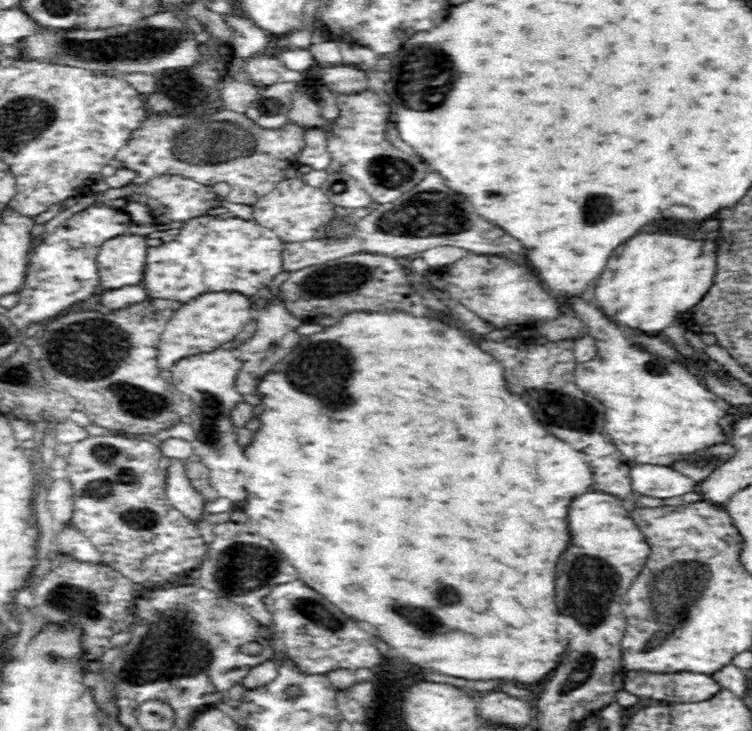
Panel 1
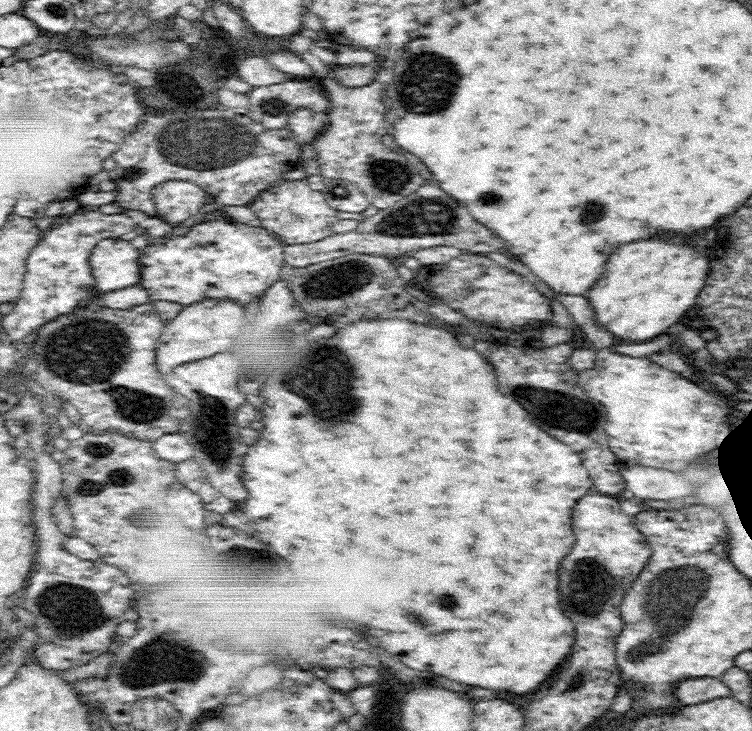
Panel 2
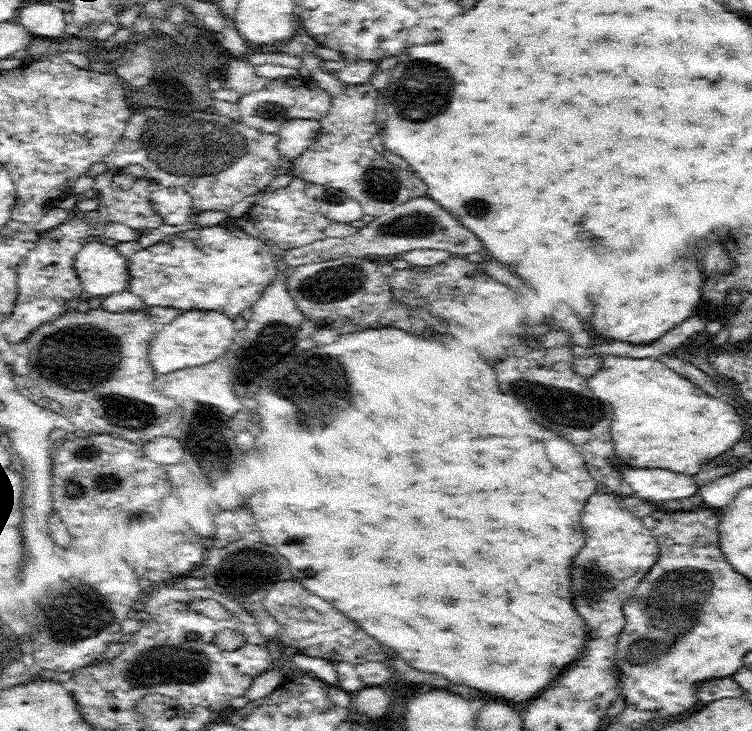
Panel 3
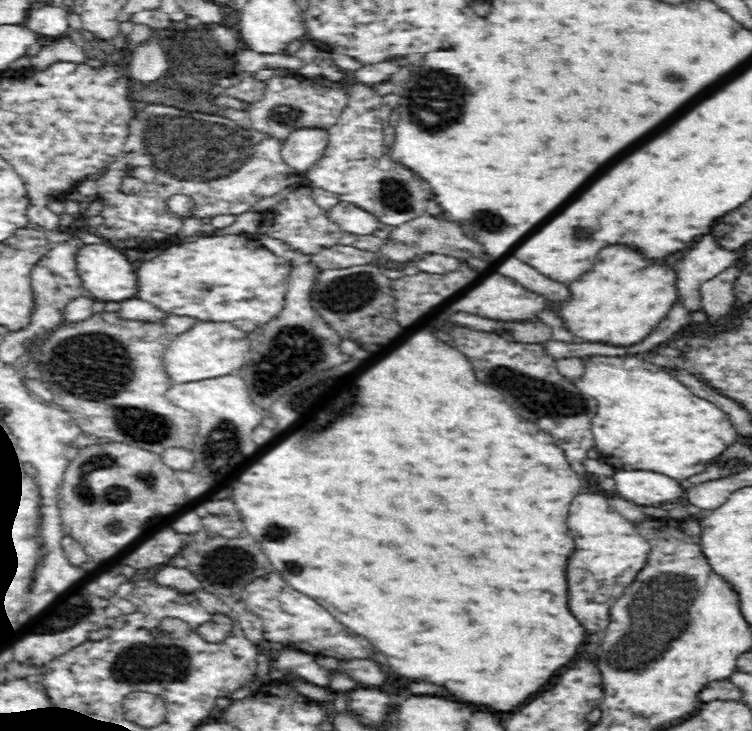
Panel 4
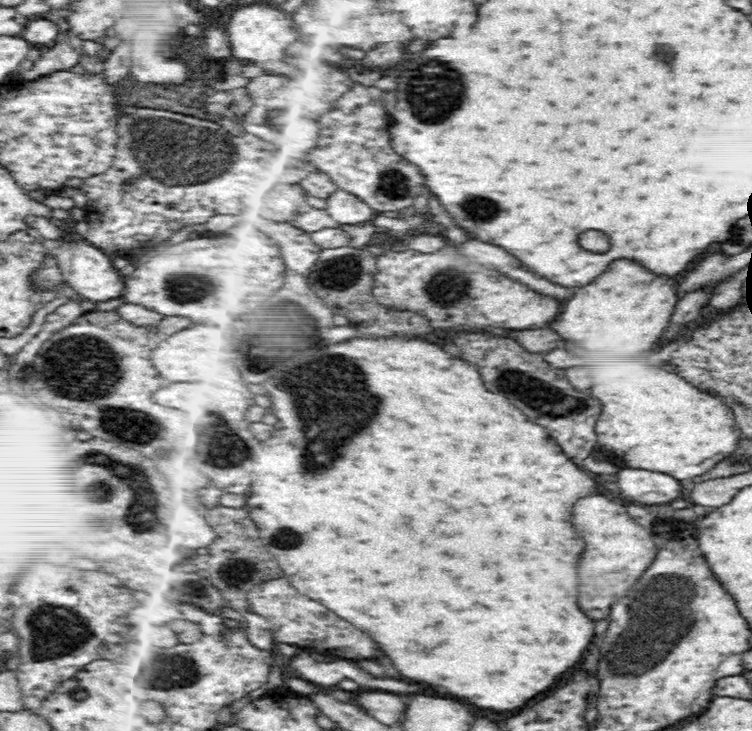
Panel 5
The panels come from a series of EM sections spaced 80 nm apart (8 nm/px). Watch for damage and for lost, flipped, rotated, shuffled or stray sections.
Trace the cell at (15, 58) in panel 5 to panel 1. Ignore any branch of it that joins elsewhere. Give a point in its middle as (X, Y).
(5, 26)

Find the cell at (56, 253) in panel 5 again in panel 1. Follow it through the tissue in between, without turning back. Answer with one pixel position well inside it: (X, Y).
(121, 259)

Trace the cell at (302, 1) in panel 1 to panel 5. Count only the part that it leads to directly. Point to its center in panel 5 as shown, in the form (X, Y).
(258, 34)

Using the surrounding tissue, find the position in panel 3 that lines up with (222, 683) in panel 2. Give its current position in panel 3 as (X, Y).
(229, 680)

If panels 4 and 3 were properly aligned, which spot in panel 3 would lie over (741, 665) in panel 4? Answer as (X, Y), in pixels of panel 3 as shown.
(750, 665)

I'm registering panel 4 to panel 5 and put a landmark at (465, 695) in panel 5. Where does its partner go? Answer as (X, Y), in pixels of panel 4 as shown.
(460, 700)

